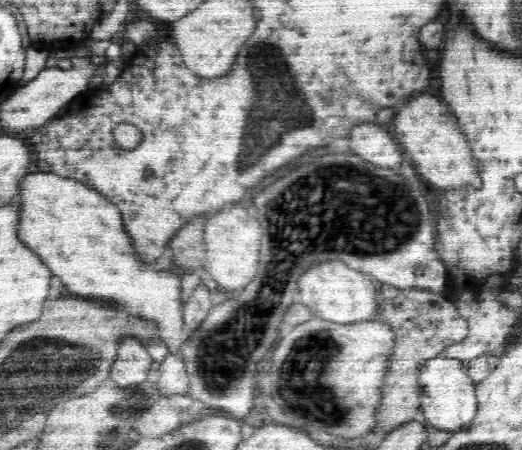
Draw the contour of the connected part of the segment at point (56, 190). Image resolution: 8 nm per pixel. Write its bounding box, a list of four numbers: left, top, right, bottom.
[17,169,186,354]

